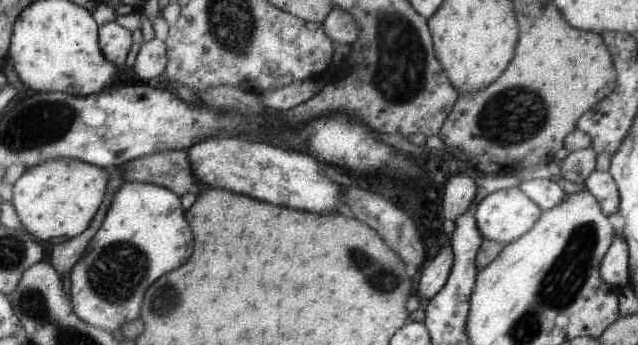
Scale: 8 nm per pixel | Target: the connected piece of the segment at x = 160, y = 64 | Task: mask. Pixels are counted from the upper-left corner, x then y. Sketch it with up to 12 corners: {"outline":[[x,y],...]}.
{"outline":[[144,39],[134,61],[137,81],[164,73],[166,45]]}

